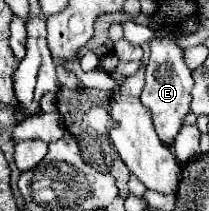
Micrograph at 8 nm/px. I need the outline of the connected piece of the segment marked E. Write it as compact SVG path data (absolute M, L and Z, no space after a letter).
M154 39L150 41L150 58L146 65L146 85L142 89L140 101L152 113L154 129L162 145L174 145L176 135L184 125L184 117L190 111L190 91L192 91L192 71L182 59L182 50L174 41Z

